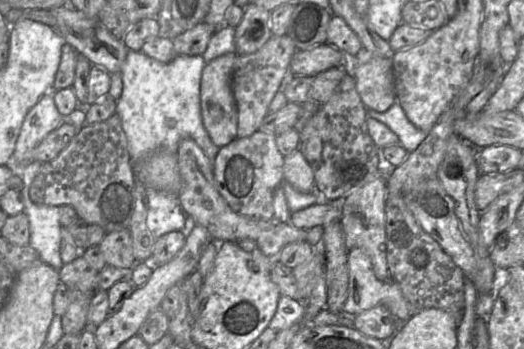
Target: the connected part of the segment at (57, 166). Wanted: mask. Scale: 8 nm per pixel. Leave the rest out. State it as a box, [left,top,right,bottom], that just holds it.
[29,113,136,233]

